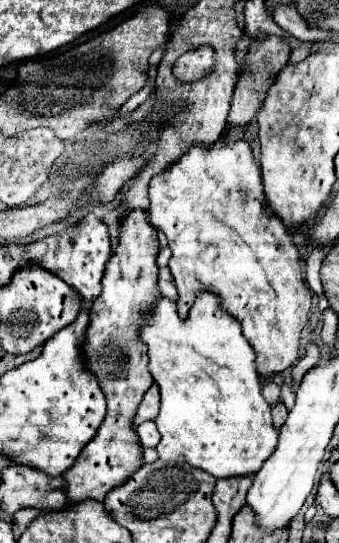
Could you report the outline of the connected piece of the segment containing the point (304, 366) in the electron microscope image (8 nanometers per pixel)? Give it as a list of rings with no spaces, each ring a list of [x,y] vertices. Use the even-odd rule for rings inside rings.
[[[310,342],[310,346],[308,346],[304,358],[300,358],[300,362],[298,362],[298,364],[294,366],[294,370],[292,370],[292,378],[294,378],[296,384],[300,382],[300,378],[302,378],[310,368],[314,368],[314,364],[318,362],[318,358],[320,358],[320,348],[318,348],[314,342]]]

